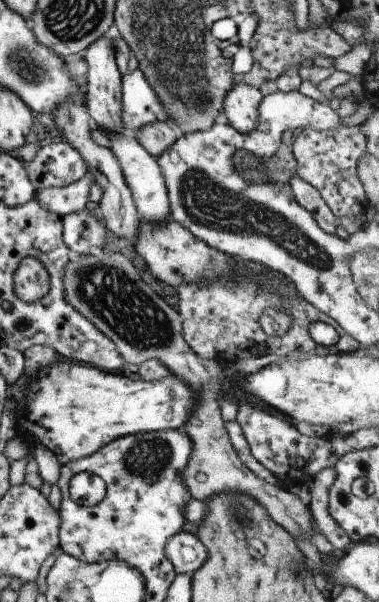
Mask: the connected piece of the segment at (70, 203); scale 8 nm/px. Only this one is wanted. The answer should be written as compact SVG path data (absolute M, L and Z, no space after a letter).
M86 172L78 181L68 186L35 190L35 200L46 210L62 217L64 214L84 210L89 201L88 188L93 182Z

